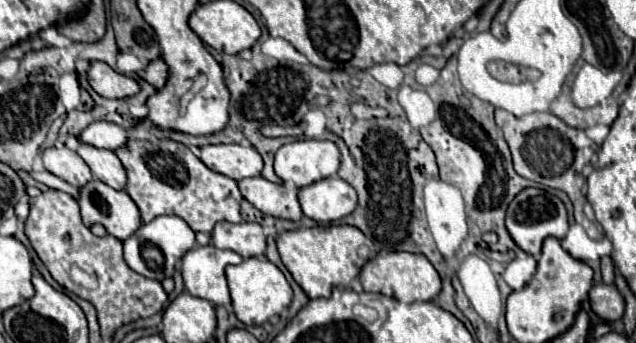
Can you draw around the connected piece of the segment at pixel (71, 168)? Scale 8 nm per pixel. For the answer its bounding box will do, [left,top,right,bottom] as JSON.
[41,146,93,188]

